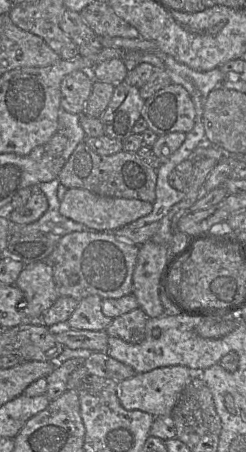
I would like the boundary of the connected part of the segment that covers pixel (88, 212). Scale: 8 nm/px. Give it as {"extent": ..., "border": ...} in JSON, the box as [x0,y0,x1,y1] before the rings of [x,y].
{"extent":[60,188,153,232],"border":[[[69,188],[60,201],[60,214],[98,232],[124,228],[137,219],[147,216],[153,210],[153,203],[137,199],[100,196],[86,189]]]}

